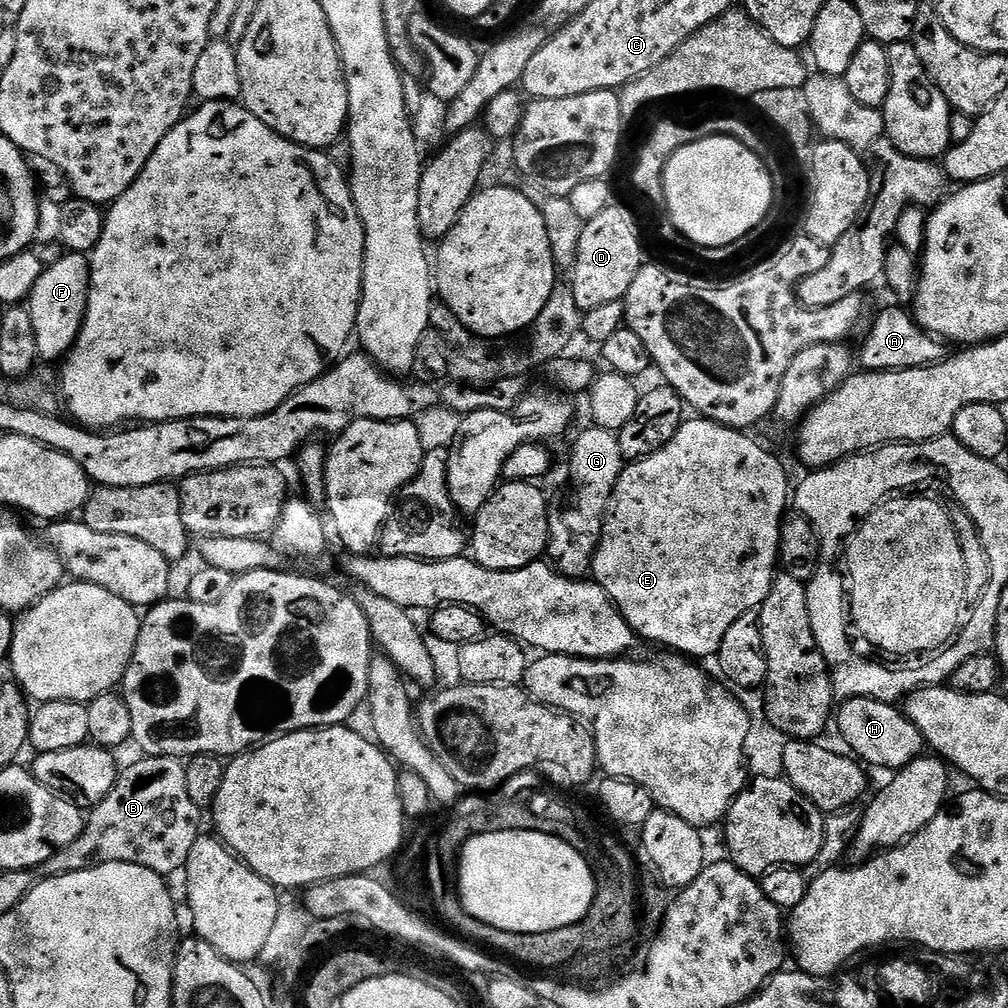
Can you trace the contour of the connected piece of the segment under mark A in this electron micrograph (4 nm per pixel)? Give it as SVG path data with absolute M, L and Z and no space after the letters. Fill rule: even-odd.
M900 306L894 307L896 308L882 309L877 314L876 321L869 326L868 333L860 344L860 352L858 348L859 367L865 372L893 372L914 370L943 360L946 355L945 341L920 327L911 311Z

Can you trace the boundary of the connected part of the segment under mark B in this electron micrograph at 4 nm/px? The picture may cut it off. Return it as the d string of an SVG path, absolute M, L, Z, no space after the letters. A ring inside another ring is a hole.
M145 755L144 760L140 760L137 764L132 764L128 769L121 771L116 777L114 786L110 790L110 794L106 794L106 798L102 798L102 802L95 805L87 813L84 821L84 829L78 834L78 838L74 838L74 842L70 842L70 846L60 848L45 864L40 865L38 872L41 877L47 878L49 876L61 876L62 874L70 874L78 870L86 870L94 866L102 866L103 864L113 864L114 862L126 862L134 866L146 866L146 870L154 870L158 875L165 878L171 877L171 872L176 872L187 865L190 858L190 850L194 850L194 842L197 836L201 835L202 828L200 828L200 816L202 816L201 809L194 806L194 802L190 802L190 793L186 790L186 770L184 764L175 756L149 756Z

